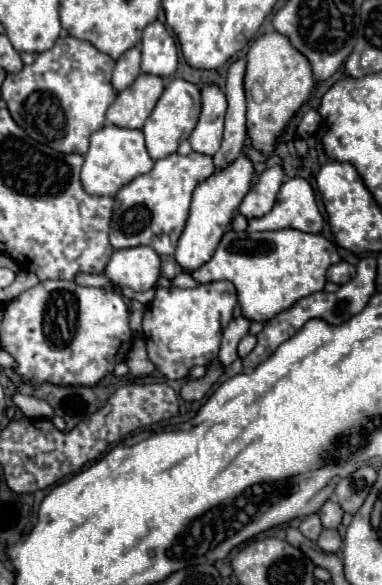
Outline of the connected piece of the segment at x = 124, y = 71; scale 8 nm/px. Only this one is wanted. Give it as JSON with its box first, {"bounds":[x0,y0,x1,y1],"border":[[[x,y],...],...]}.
{"bounds":[112,46,140,92],"border":[[[134,46],[116,60],[116,66],[112,72],[112,86],[118,92],[122,92],[136,80],[138,74],[140,74],[140,46]]]}

